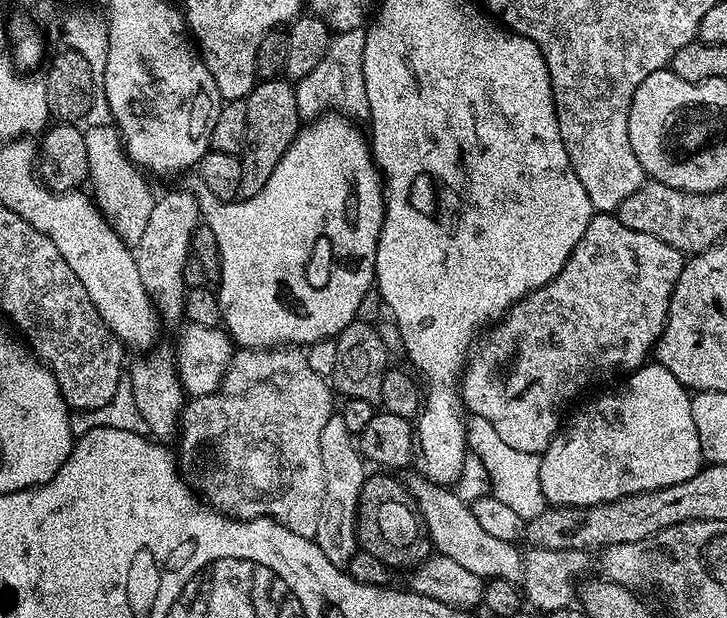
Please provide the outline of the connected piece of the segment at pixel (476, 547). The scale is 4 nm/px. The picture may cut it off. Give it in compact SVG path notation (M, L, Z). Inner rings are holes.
M423 478L407 481L406 487L412 493L416 511L428 531L428 538L437 553L446 558L452 558L462 566L462 570L470 570L470 574L483 576L485 581L505 580L519 585L524 579L526 556L523 551L516 549L517 545L510 540L494 538L474 518L471 507L463 504L455 491L447 487L434 485Z

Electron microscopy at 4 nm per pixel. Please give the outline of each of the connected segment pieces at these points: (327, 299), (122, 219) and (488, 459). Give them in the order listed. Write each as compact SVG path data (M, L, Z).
M324 114L319 119L305 123L300 133L290 142L286 154L274 166L274 174L266 181L266 186L249 200L235 202L216 200L214 206L206 208L208 217L203 223L214 234L220 255L218 295L220 298L220 318L222 327L232 337L233 345L240 350L280 350L285 346L311 346L319 340L330 340L339 336L342 329L350 326L361 315L360 303L373 291L376 282L376 247L378 234L384 221L384 185L380 169L372 159L370 140L356 129L357 125L345 115Z
M111 125L92 126L84 132L88 166L88 184L92 186L95 205L109 222L120 239L129 246L135 246L146 228L156 198L152 196L141 171L124 152L119 132Z
M469 415L466 423L468 425L468 446L471 455L480 459L482 466L486 466L488 475L488 487L490 495L498 498L522 522L538 518L546 510L546 501L542 494L542 482L540 481L540 456L535 452L526 450L514 450L514 446L502 442L498 430L486 422L486 418Z

